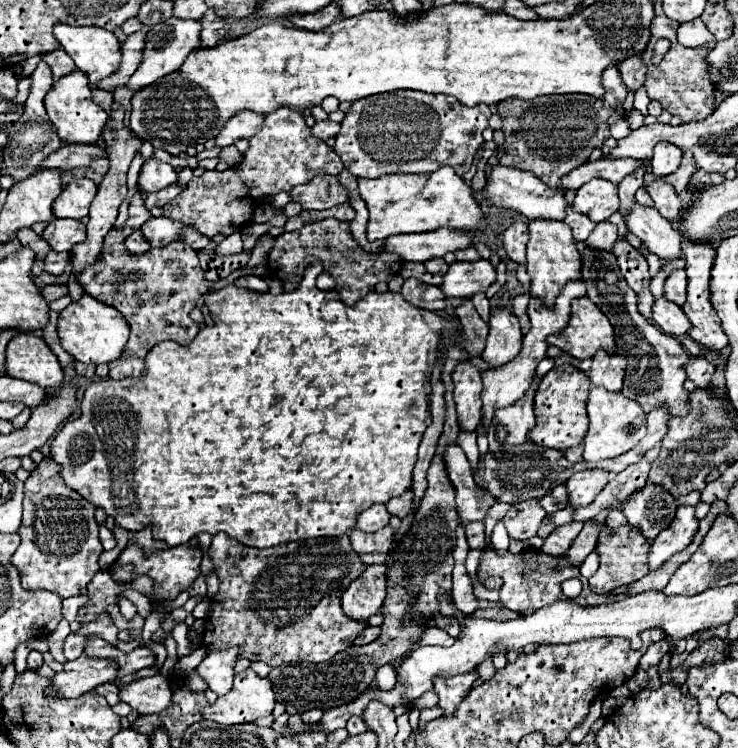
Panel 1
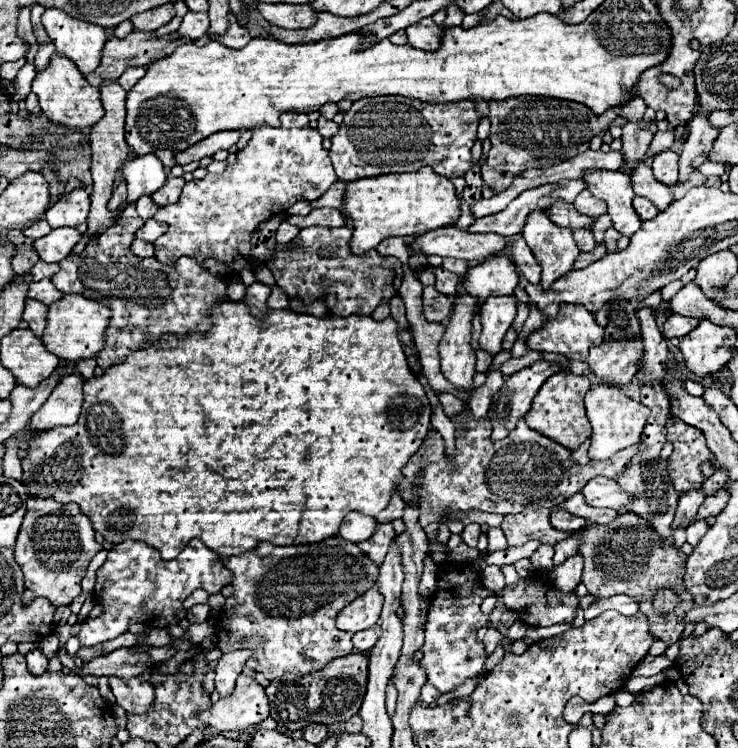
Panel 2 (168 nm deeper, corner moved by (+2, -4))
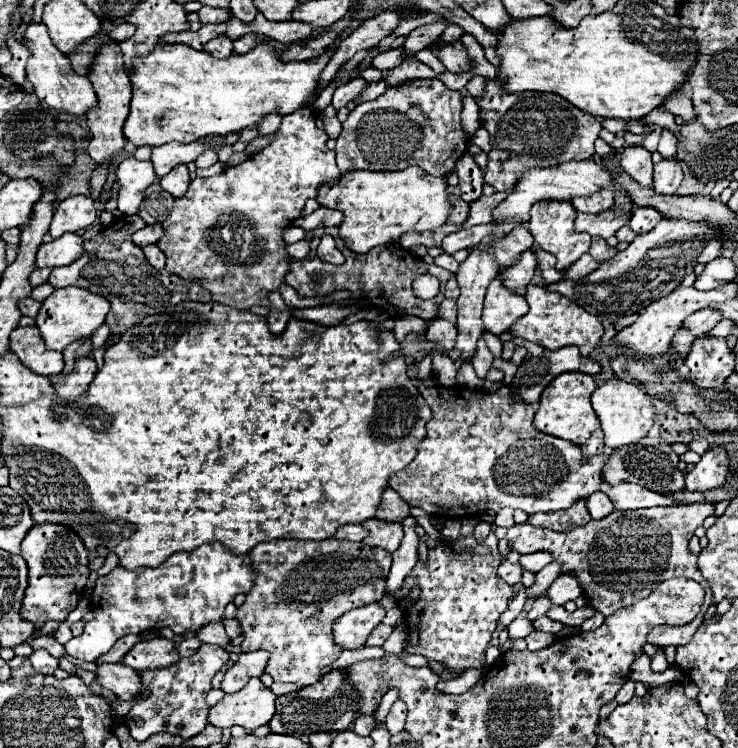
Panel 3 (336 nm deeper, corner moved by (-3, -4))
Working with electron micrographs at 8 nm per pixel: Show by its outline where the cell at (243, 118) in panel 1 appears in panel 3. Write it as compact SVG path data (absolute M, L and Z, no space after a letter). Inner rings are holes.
M168 142L162 146L152 148L152 166L154 172L162 178L164 174L168 174L176 164L188 164L194 162L198 158L198 154L202 154L206 148L214 148L218 150L218 144L200 144L200 142L190 142L190 144L178 144L178 142Z

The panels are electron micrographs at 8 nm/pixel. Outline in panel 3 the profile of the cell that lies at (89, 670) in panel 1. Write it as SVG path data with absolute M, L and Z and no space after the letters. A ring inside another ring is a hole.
M158 636L156 640L142 640L132 648L132 654L126 654L122 662L126 662L136 672L150 670L150 668L162 668L172 666L180 660L180 654L176 650L174 640L166 640Z

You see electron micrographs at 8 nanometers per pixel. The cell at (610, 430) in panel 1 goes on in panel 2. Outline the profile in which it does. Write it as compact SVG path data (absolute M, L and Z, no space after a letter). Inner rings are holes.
M609 384L591 386L589 392L585 394L585 408L587 408L587 418L593 426L591 446L589 446L591 460L607 460L607 458L615 456L619 450L641 442L643 428L649 418L649 408L643 406L641 402L635 402L633 398L621 394L621 390L617 386L609 386Z

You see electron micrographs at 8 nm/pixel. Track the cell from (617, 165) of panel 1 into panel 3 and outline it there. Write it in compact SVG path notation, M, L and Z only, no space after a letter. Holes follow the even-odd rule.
M484 224L484 226L472 226L468 230L458 230L458 232L452 232L448 234L444 240L442 240L442 250L446 254L454 254L458 250L468 250L472 248L474 244L478 244L484 236L488 236L488 232L494 228L494 224Z

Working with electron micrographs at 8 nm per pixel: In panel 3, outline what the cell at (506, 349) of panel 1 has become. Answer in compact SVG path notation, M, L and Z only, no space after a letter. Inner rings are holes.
M496 276L486 292L484 304L484 326L488 332L500 336L502 332L510 330L510 326L528 312L528 304L524 296L508 290L502 284L502 276Z

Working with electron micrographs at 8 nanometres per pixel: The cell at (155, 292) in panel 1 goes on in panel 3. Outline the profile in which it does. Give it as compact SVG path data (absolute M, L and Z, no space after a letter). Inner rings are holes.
M120 216L116 222L104 227L94 238L84 242L84 254L70 266L58 268L58 278L52 272L48 278L48 284L54 288L64 288L64 284L70 286L82 286L94 294L104 296L108 302L112 302L112 308L108 312L108 326L114 332L126 332L128 326L134 326L140 318L148 316L148 304L176 304L180 300L196 300L196 302L212 302L210 292L192 282L182 282L176 274L170 274L166 270L154 270L140 248L132 244L132 234L144 228L146 223L133 216Z

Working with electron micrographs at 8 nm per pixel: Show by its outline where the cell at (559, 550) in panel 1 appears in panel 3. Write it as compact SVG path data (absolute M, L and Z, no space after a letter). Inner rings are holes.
M536 552L536 554L526 554L526 556L520 556L520 564L524 570L528 572L540 572L546 564L552 562L552 556L548 556L548 552Z

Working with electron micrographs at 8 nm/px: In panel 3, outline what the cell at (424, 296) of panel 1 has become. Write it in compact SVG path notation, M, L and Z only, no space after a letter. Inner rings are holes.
M446 298L440 304L440 308L438 308L438 316L444 318L444 320L448 320L448 322L452 322L452 324L456 324L456 300L448 300Z

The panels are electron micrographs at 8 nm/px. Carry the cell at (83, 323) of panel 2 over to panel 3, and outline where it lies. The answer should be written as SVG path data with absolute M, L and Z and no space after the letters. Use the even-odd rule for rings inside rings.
M68 286L68 288L54 290L42 302L42 306L38 310L38 316L36 316L36 326L42 332L46 348L62 352L70 342L92 336L92 332L104 322L108 310L110 310L110 302L104 296L92 294L92 292L84 290L84 288Z

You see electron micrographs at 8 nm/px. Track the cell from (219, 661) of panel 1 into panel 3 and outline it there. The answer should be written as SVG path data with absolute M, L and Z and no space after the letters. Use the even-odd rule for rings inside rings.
M264 650L240 654L240 660L226 670L224 680L222 680L222 690L228 694L238 692L240 688L248 684L250 678L264 674L268 660L270 660L270 652L264 652Z

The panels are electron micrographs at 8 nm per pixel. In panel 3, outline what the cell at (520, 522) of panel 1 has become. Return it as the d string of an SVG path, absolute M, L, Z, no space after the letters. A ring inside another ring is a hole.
M682 504L682 506L672 506L672 508L646 508L646 510L626 510L626 512L614 510L606 518L590 520L586 526L574 528L570 532L544 530L544 528L532 526L532 524L514 524L512 528L508 528L506 536L512 542L514 550L520 554L532 554L532 552L540 552L540 550L550 552L552 558L562 566L562 574L574 574L578 578L578 584L580 584L584 596L588 598L588 604L592 608L596 608L598 612L600 612L600 604L602 604L602 614L606 614L606 616L614 614L614 610L624 608L624 604L632 606L632 600L646 598L650 592L644 592L644 588L655 589L658 584L668 578L684 576L684 578L692 578L692 580L700 582L705 588L704 604L694 618L694 622L690 622L686 626L656 626L650 630L648 642L656 644L660 648L666 648L666 646L682 646L688 640L692 640L692 636L704 621L704 615L712 604L712 590L698 570L698 564L696 564L698 558L688 550L688 540L694 536L694 530L698 526L702 526L702 522L712 514L714 514L714 506L710 506L710 504Z

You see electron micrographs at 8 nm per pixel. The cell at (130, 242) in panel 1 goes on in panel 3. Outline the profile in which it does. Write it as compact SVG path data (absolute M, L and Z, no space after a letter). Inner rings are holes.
M156 244L144 248L144 256L156 270L162 270L164 264L166 264L166 256L164 256L164 252L160 252L160 248Z

